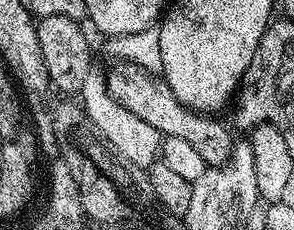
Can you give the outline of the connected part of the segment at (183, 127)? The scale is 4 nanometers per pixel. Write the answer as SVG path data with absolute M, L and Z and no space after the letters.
M122 60L114 63L111 71L106 71L105 81L107 93L113 101L119 103L123 109L128 110L133 116L145 120L151 128L157 131L163 138L178 136L180 140L188 142L201 156L204 167L220 166L229 160L233 137L227 131L223 122L218 122L218 117L210 114L200 114L197 110L190 110L163 81L150 70L143 70L137 64Z

